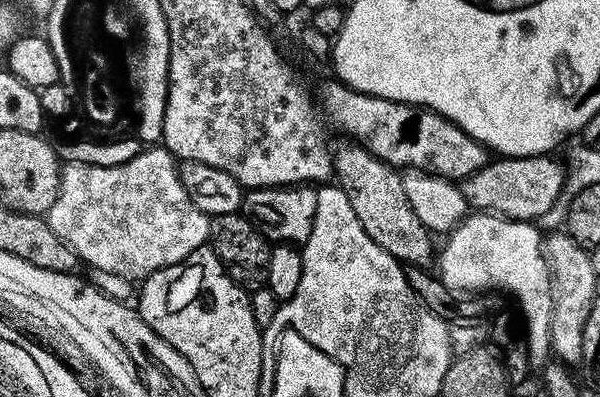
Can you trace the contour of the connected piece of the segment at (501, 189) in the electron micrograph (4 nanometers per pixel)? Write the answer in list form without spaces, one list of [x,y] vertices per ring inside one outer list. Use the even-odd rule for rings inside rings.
[[[553,155],[502,156],[491,159],[483,168],[476,170],[467,180],[461,181],[460,189],[471,209],[505,216],[508,220],[541,221],[544,214],[555,211],[558,195],[566,187],[567,169],[562,168]]]

